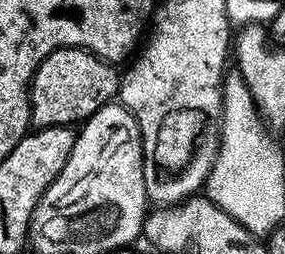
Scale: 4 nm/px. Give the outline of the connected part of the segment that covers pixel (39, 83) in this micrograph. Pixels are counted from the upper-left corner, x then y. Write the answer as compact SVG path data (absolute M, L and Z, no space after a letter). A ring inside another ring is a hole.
M82 46L59 47L52 47L51 51L44 55L31 78L31 118L39 126L75 122L71 120L78 118L78 108L107 80L108 61L99 59L95 53L88 52Z

